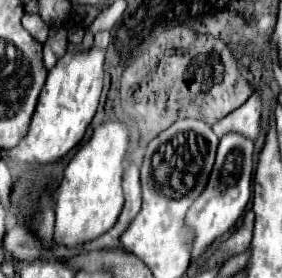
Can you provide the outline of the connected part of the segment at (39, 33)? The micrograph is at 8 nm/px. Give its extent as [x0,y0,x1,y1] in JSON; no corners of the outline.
[23,16,49,44]

